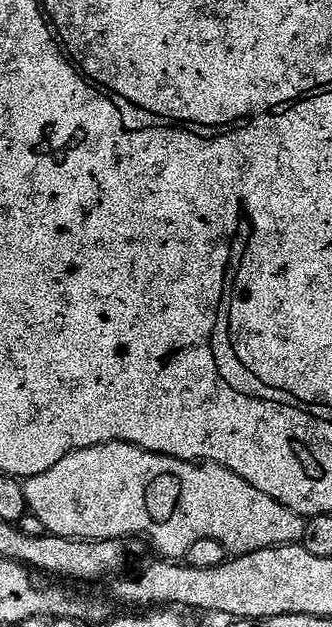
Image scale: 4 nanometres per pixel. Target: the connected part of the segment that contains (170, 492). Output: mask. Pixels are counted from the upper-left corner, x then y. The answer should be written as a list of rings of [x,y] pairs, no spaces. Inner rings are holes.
[[[99,444],[83,448],[77,452],[66,454],[58,466],[50,466],[46,474],[29,476],[23,481],[24,500],[28,503],[28,512],[36,515],[40,519],[40,524],[45,533],[54,536],[65,536],[71,540],[124,540],[128,536],[152,536],[156,544],[164,544],[163,555],[169,561],[179,561],[187,557],[190,546],[194,542],[202,542],[202,538],[214,538],[214,542],[222,542],[222,546],[229,554],[243,554],[254,551],[261,551],[264,548],[278,548],[286,544],[300,544],[304,539],[305,517],[300,516],[294,510],[290,510],[284,504],[278,503],[274,498],[262,494],[250,482],[246,482],[238,474],[234,474],[228,468],[223,468],[221,464],[209,464],[207,462],[193,462],[191,460],[175,460],[169,456],[159,456],[157,452],[148,452],[145,448],[136,448],[133,444]]]

